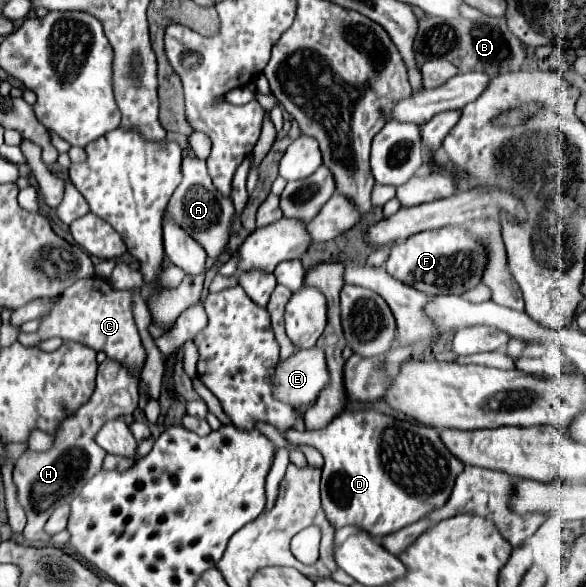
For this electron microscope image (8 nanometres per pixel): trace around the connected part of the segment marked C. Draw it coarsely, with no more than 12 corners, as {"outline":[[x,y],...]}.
{"outline":[[80,279],[18,341],[80,341],[138,377],[132,293]]}

